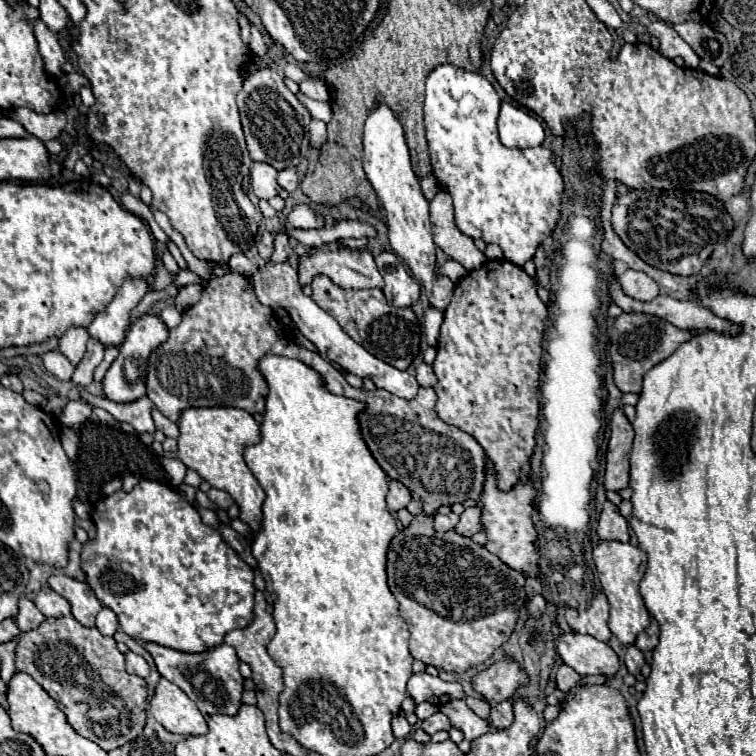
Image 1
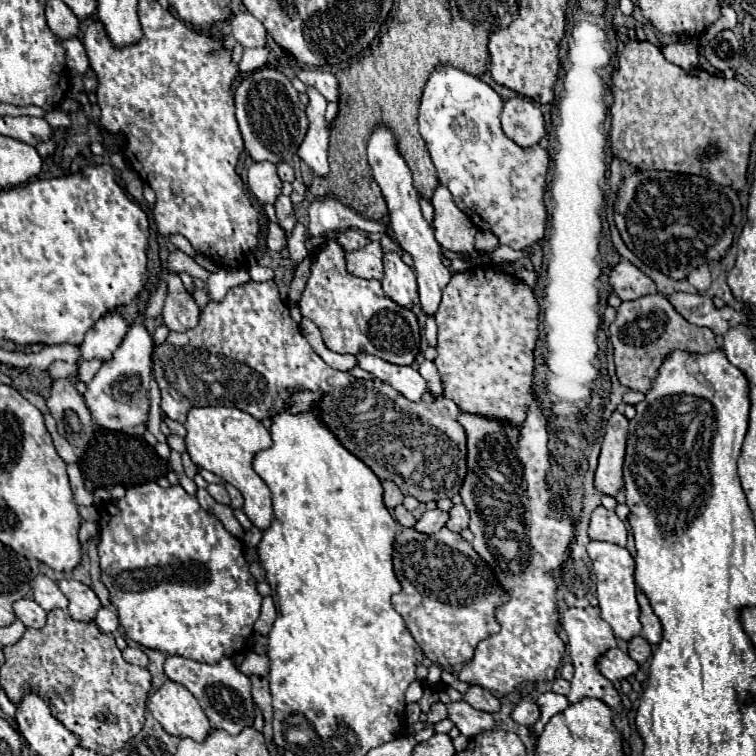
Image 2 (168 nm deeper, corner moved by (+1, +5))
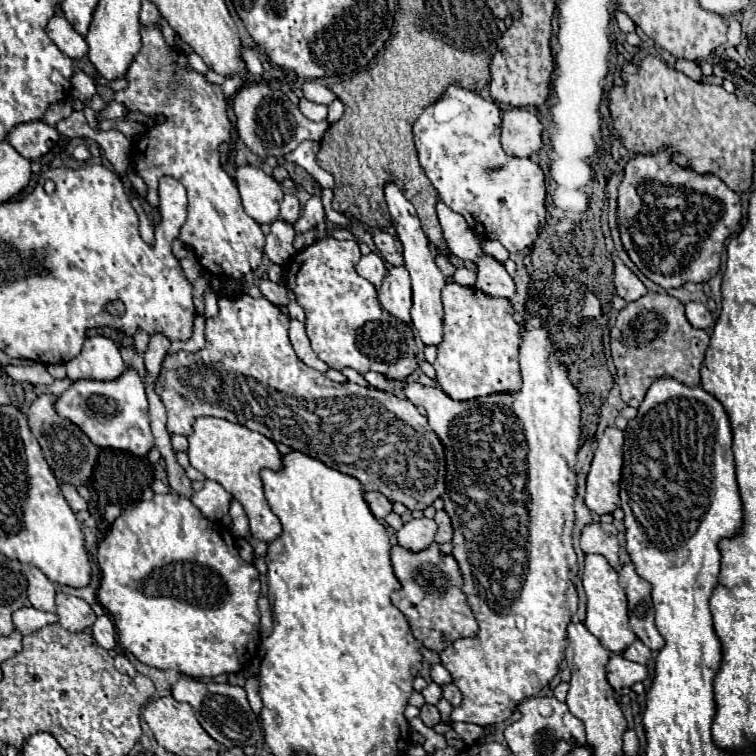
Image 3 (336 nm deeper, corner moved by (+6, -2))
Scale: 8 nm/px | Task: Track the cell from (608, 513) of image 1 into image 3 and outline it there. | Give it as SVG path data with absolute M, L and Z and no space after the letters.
M590 524L582 530L580 548L584 554L600 554L612 568L619 568L618 530L612 524Z

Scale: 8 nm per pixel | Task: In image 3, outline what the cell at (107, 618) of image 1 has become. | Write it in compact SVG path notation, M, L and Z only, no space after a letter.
M102 614L102 616L94 622L94 626L92 626L92 636L94 636L94 640L96 640L102 648L106 648L106 650L116 648L116 628L114 628L112 620L110 620L106 614Z

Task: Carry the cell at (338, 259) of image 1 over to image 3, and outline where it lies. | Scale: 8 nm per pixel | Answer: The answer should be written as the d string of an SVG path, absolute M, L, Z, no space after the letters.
M372 252L360 258L360 262L356 264L356 272L378 288L382 284L382 278L386 276L386 266L384 266L384 260Z

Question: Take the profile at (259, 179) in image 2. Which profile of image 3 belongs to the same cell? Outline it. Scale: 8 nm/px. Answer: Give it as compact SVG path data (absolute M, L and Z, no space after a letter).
M240 166L236 170L236 182L244 212L258 224L272 224L280 214L282 188L260 168Z

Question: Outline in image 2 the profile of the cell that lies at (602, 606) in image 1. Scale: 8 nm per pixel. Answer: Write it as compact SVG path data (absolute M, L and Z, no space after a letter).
M585 607L585 609L567 609L563 615L561 615L561 623L563 623L563 629L567 631L569 635L569 651L571 651L571 659L573 659L573 667L575 667L575 675L571 679L571 691L567 695L569 703L575 703L575 701L581 701L583 697L597 697L601 701L605 701L615 715L615 725L619 729L619 733L623 735L623 747L625 747L625 753L629 755L629 745L627 745L627 739L629 739L629 723L627 723L627 717L621 709L621 699L619 699L619 693L615 691L613 683L609 679L605 679L597 669L595 669L595 659L599 655L603 655L607 649L615 647L615 635L611 631L611 627L601 619L599 615L599 607Z

